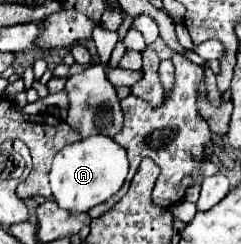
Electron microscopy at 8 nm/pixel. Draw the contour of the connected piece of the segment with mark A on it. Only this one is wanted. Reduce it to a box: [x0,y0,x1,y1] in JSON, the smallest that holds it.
[49,133,129,211]

